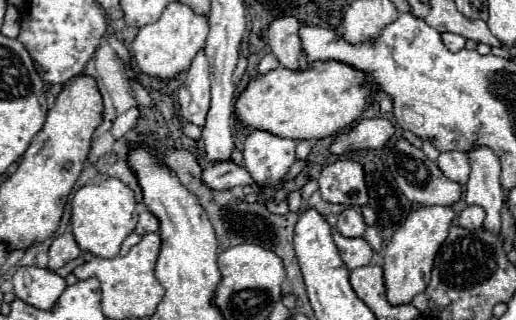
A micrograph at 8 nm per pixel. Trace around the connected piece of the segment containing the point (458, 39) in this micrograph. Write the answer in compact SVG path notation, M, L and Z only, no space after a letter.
M444 33L442 35L442 43L450 49L450 51L460 51L466 43L466 39L462 35L456 35L456 33Z

